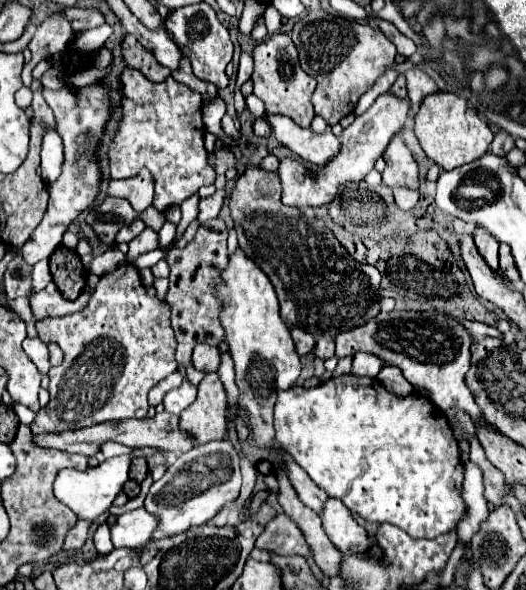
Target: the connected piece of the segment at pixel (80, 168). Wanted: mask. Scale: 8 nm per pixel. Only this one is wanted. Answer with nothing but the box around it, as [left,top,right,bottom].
[21,83,113,265]

